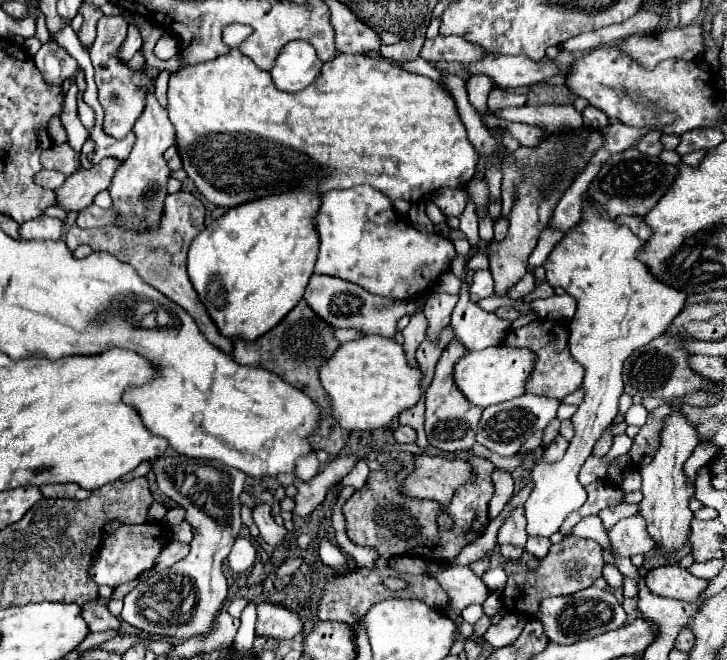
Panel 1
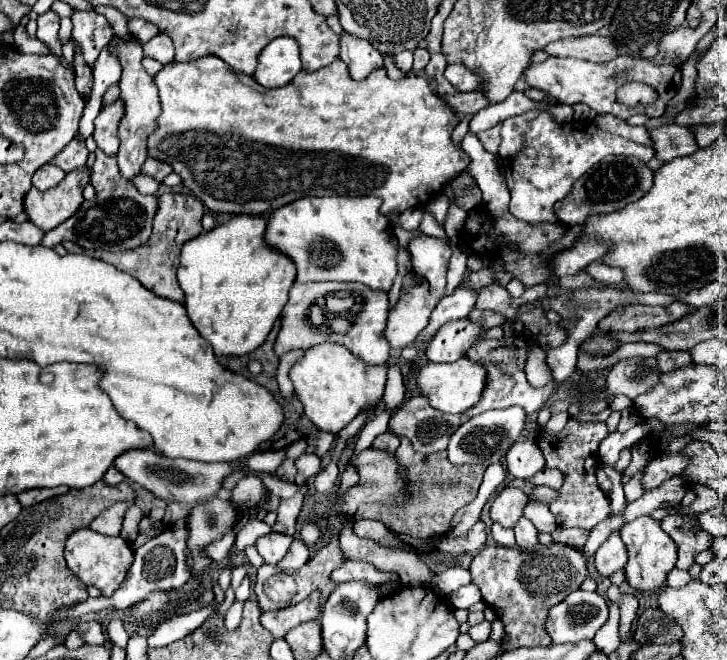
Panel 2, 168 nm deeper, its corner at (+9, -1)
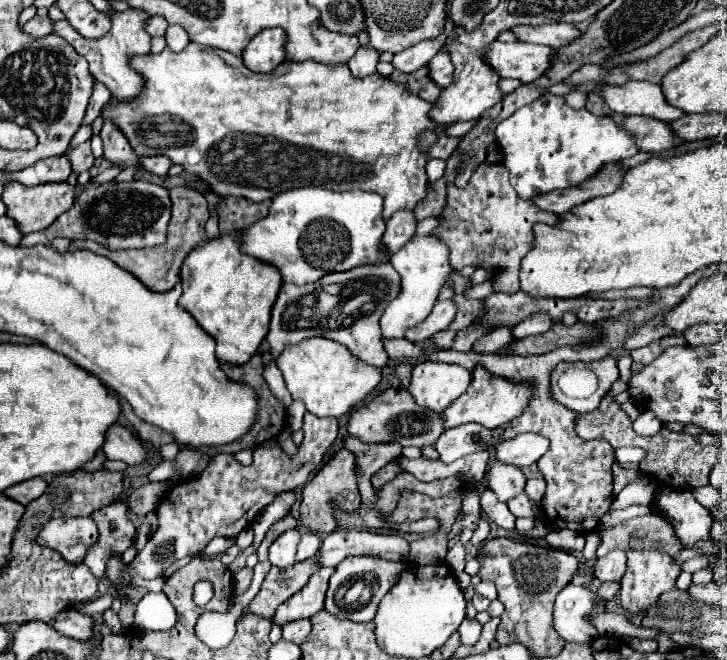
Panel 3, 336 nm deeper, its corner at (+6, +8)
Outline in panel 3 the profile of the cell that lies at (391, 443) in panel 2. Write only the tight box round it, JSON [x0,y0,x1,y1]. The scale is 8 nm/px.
[344,437,402,507]

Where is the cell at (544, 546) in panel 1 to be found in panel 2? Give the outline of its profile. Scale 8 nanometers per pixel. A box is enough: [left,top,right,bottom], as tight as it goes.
[513,516,537,550]

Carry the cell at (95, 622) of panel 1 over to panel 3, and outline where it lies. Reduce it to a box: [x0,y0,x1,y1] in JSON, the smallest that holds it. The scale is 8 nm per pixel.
[52,609,94,639]

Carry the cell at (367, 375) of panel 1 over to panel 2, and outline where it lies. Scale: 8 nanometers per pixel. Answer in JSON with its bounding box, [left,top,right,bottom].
[289,344,387,432]

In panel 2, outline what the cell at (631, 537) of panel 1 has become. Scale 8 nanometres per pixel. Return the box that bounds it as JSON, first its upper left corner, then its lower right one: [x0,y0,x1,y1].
[595,534,625,578]

